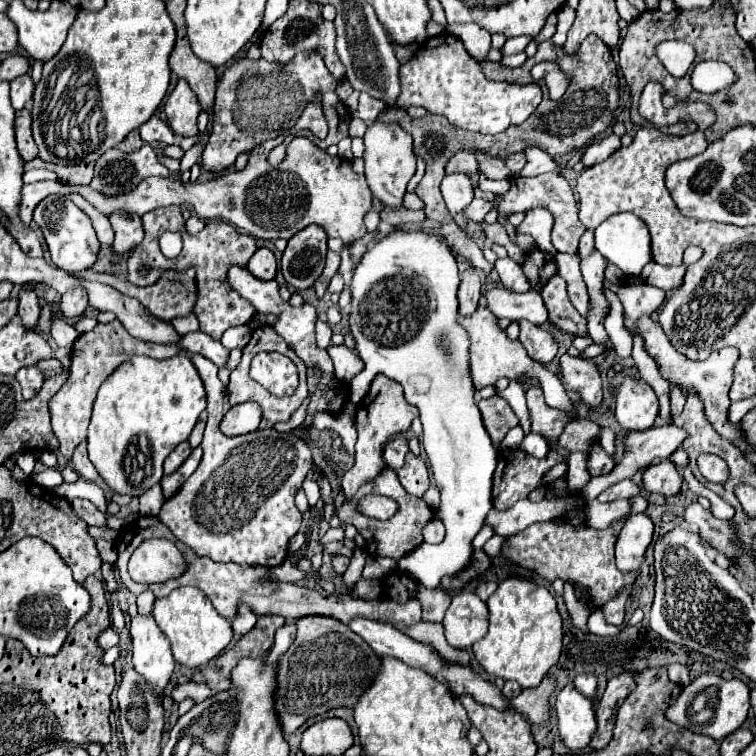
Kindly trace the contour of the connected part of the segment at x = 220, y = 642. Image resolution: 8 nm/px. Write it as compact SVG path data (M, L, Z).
M181 586L173 590L169 596L157 598L153 606L153 616L157 618L157 624L163 630L163 634L171 640L175 662L187 668L205 666L221 650L225 650L233 638L231 622L227 618L221 618L221 614L217 614L209 598L205 598L203 590L197 590L193 586Z

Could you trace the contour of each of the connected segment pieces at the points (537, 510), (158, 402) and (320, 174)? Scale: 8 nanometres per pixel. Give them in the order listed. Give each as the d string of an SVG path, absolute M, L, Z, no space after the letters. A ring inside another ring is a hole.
M543 498L541 502L531 502L531 500L519 500L511 510L499 512L491 508L491 512L485 518L485 524L493 528L497 536L511 536L535 522L545 522L553 518L561 518L567 510L575 508L575 500L571 498L561 498L561 500L547 500Z
M135 356L129 362L121 364L121 368L117 368L115 374L111 374L111 378L107 378L99 388L87 434L89 460L113 492L141 496L163 478L165 458L173 452L177 444L189 438L205 406L205 388L191 358L173 356L167 360L155 360L147 356Z
M286 133L257 146L249 154L249 164L243 172L224 174L205 184L183 182L181 176L169 174L165 178L145 178L139 182L139 186L133 192L121 194L121 196L107 196L93 190L91 186L73 186L73 184L63 184L59 180L25 184L19 216L25 224L31 224L33 210L43 198L51 194L61 194L61 196L79 194L103 214L109 214L115 210L127 210L129 214L143 216L145 212L155 210L159 206L171 206L171 204L179 206L185 202L193 206L193 210L197 212L201 220L223 218L231 222L233 226L245 230L247 234L255 238L263 238L263 240L277 240L277 238L289 240L293 234L307 228L309 224L321 226L327 232L327 236L341 238L345 244L351 244L363 238L367 232L363 224L363 216L373 206L371 204L373 196L369 194L365 176L355 174L347 160L331 158L327 152L311 144L306 137L295 137L287 147L285 160L275 168L267 162L267 154L281 144L285 137ZM298 160L303 161L301 170L299 170Z

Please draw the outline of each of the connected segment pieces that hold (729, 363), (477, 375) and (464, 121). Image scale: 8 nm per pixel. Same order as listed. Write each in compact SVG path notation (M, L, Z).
M625 316L625 328L629 332L639 332L643 342L645 342L645 350L647 354L655 360L657 368L659 368L659 374L669 382L669 384L679 384L685 394L689 394L691 390L697 392L697 396L703 400L703 412L705 412L705 418L711 422L711 426L723 436L727 438L731 444L737 446L737 440L743 436L743 432L739 430L737 424L729 424L727 422L727 408L729 408L729 386L731 386L731 380L733 380L733 364L737 362L739 354L737 350L733 348L723 348L719 352L713 352L707 360L703 362L693 362L689 358L685 358L683 354L679 354L669 338L665 336L665 332L661 330L661 324L655 322L651 316L641 316L639 320L629 320Z
M479 306L469 317L459 317L459 324L469 332L471 341L471 376L475 382L475 388L481 390L489 384L495 384L499 378L507 378L507 380L537 380L543 388L545 394L545 402L553 404L553 408L563 410L565 414L569 414L569 418L577 418L579 408L571 402L571 398L567 396L561 380L551 374L543 364L531 360L525 352L525 348L521 346L519 340L509 340L505 330L499 326L499 320L491 314L491 310L487 306Z
M443 34L429 38L415 54L409 62L405 62L399 70L399 80L401 80L401 96L397 100L397 106L409 108L409 106L423 106L427 112L431 114L443 114L453 126L459 126L463 130L471 130L471 132L479 132L479 134L497 134L507 130L513 124L521 124L525 122L535 108L541 102L541 88L537 84L507 84L507 82L491 82L485 78L481 64L483 62L501 62L503 60L503 52L497 48L491 48L489 54L483 60L473 58L465 46L461 44L459 38L455 38L453 34L449 34L449 40Z

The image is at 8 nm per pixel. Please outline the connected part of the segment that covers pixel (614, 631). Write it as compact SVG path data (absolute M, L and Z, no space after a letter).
M601 614L590 615L587 621L587 627L589 628L590 633L599 636L617 636L621 633L621 626L609 625Z

